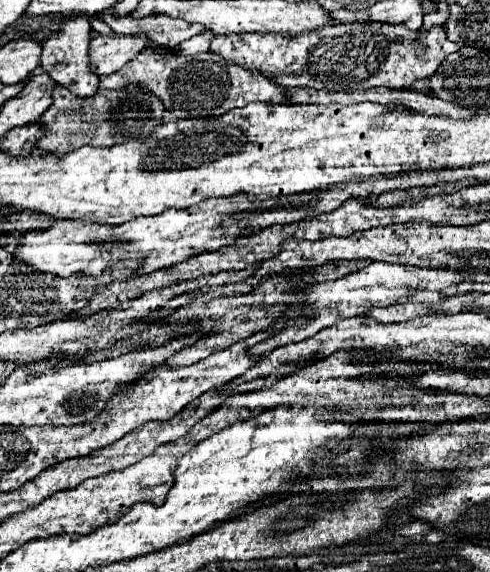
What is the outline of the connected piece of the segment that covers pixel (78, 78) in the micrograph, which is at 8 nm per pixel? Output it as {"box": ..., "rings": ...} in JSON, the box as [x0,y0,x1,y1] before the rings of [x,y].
{"box":[41,17,99,97],"rings":[[[77,17],[77,21],[71,21],[61,29],[61,33],[53,35],[49,41],[43,43],[41,51],[41,69],[53,77],[55,83],[67,87],[77,97],[91,97],[99,91],[99,77],[91,73],[87,49],[91,41],[91,21],[87,17]]]}

